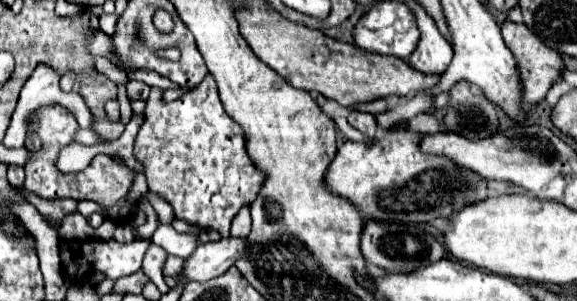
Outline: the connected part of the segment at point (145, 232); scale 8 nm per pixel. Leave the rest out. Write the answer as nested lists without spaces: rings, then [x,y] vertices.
[[[142,199],[142,201],[140,201],[140,207],[144,209],[144,213],[146,213],[146,217],[148,217],[148,221],[146,221],[144,225],[138,225],[134,231],[136,231],[136,235],[138,235],[138,237],[150,239],[150,237],[152,237],[152,233],[156,231],[156,227],[158,227],[158,219],[156,219],[156,213],[154,213],[152,205],[150,205],[146,199]]]

